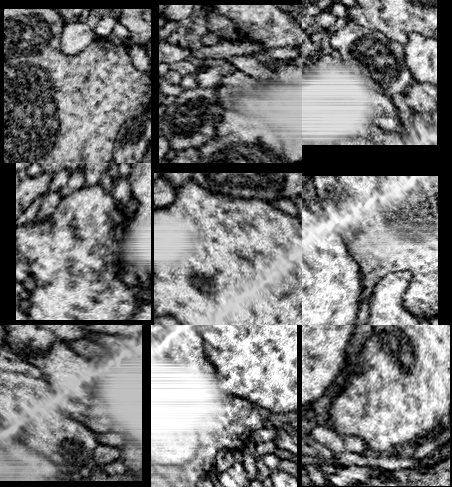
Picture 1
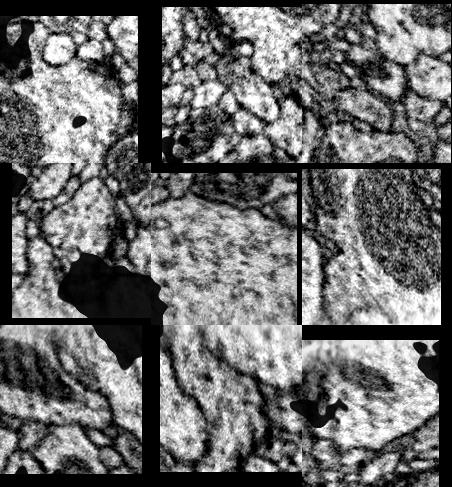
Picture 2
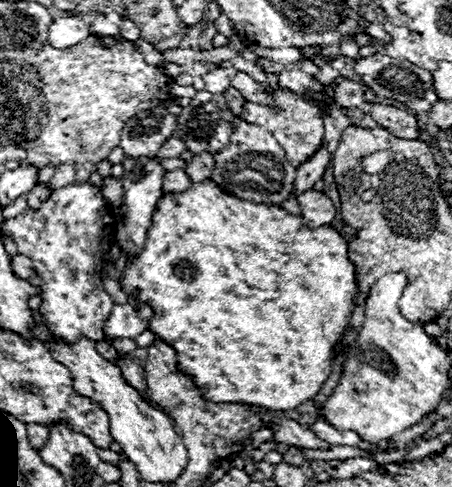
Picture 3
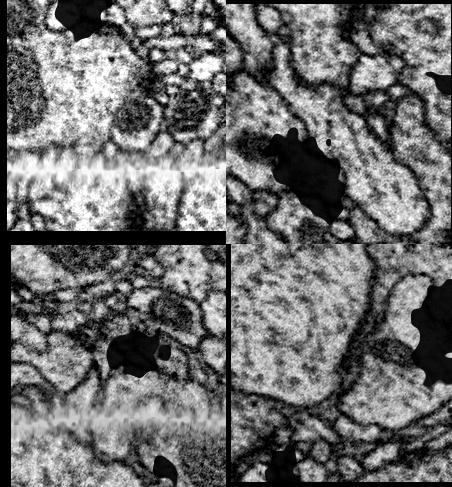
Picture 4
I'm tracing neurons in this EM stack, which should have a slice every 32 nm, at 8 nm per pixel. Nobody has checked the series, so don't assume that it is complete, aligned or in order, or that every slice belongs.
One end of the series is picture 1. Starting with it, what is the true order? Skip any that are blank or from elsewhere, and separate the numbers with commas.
1, 3, 4, 2

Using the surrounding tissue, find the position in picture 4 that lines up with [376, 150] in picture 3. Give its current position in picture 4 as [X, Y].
[149, 393]

